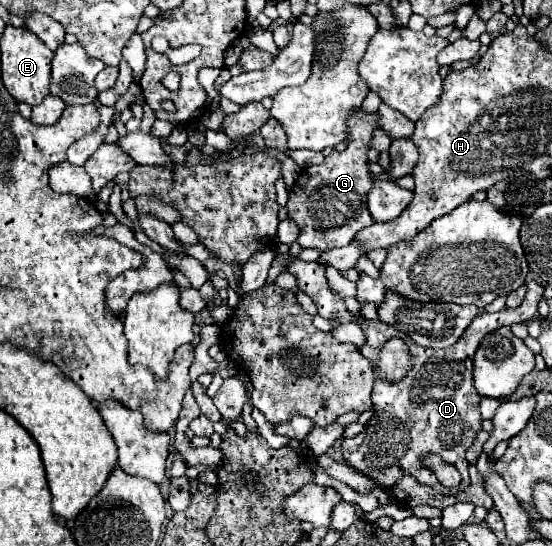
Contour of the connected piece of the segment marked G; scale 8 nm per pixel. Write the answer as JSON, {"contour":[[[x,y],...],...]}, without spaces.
{"contour":[[[356,110],[350,116],[350,134],[346,138],[348,148],[344,152],[332,152],[326,156],[324,164],[308,166],[300,170],[300,176],[288,198],[288,218],[294,220],[300,228],[298,244],[302,248],[318,248],[322,252],[332,248],[348,246],[354,234],[366,226],[372,226],[372,218],[366,206],[366,194],[374,184],[368,172],[368,142],[372,132],[378,128],[376,114],[366,114]]]}

